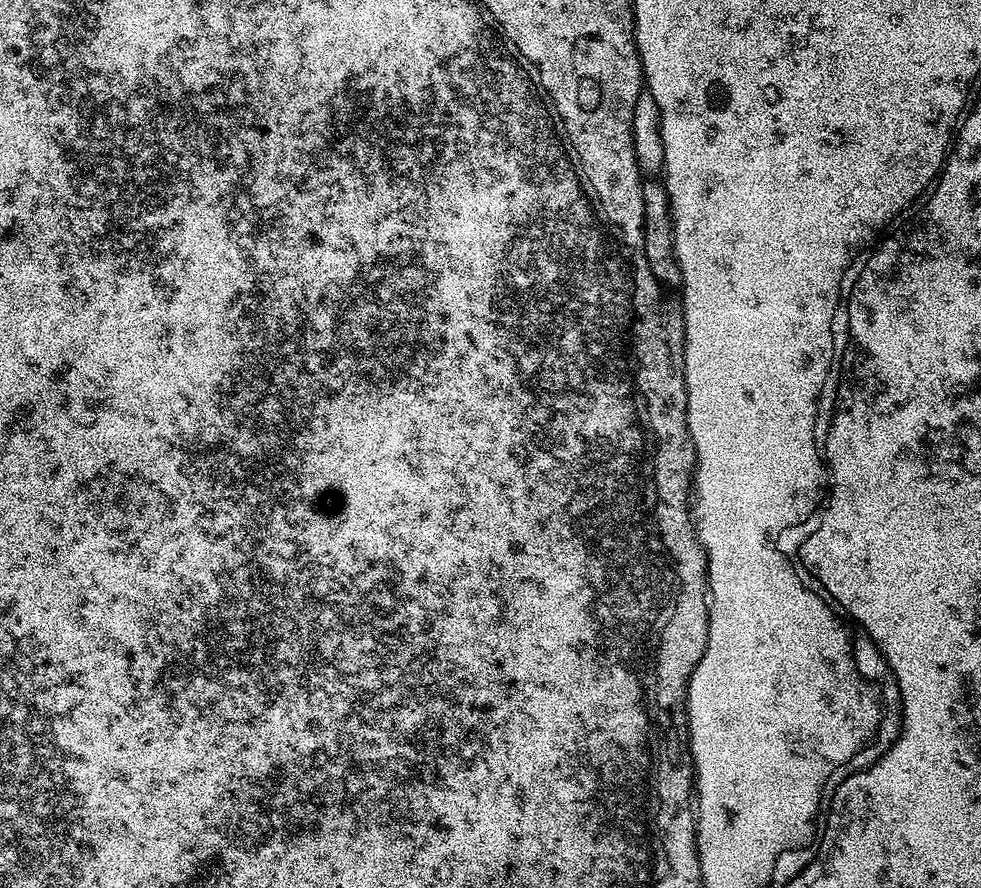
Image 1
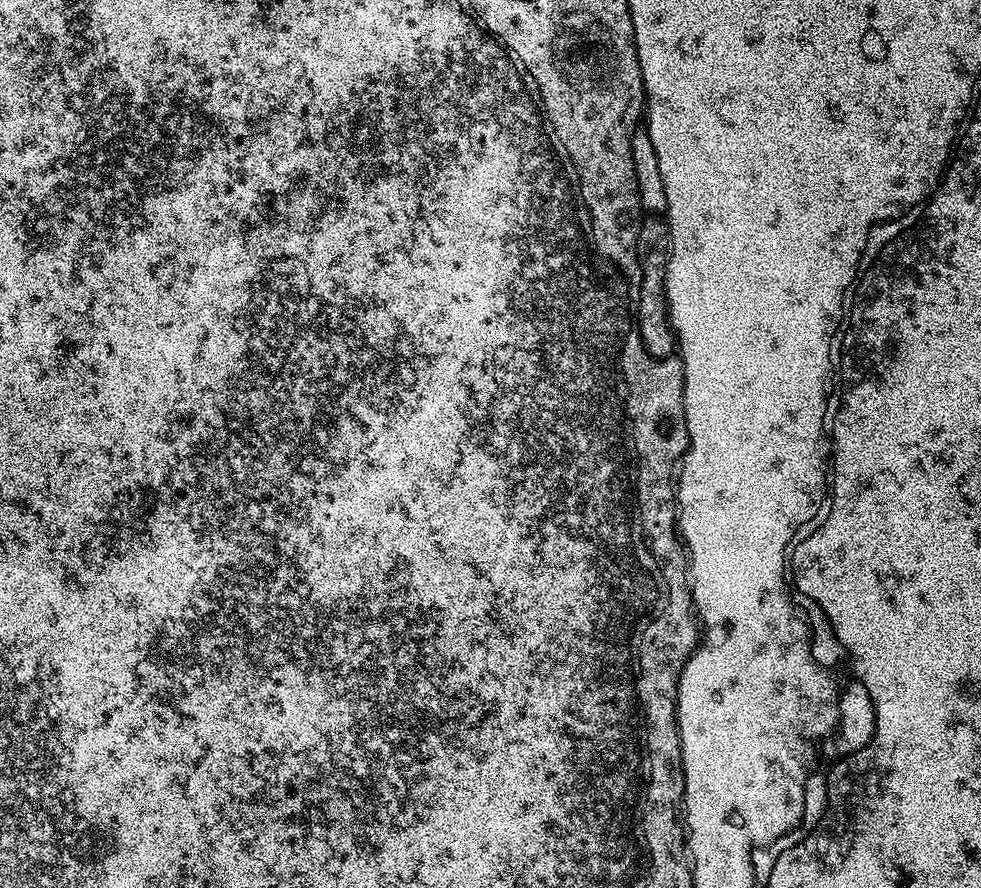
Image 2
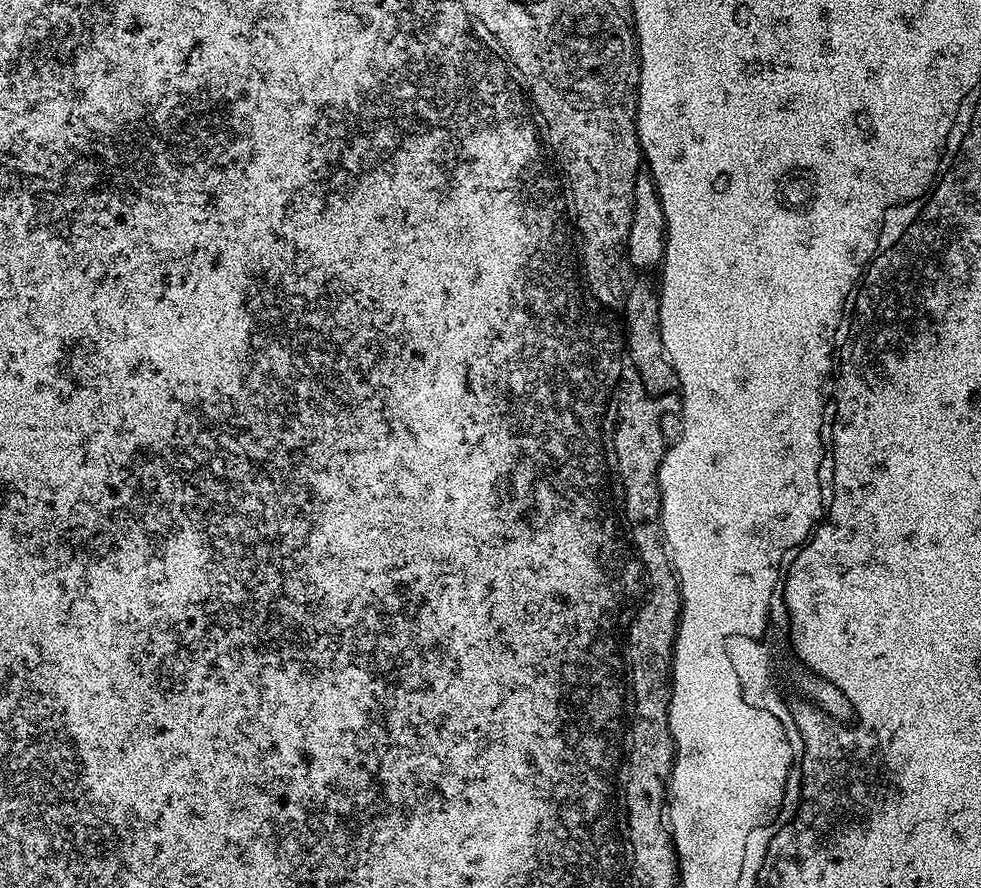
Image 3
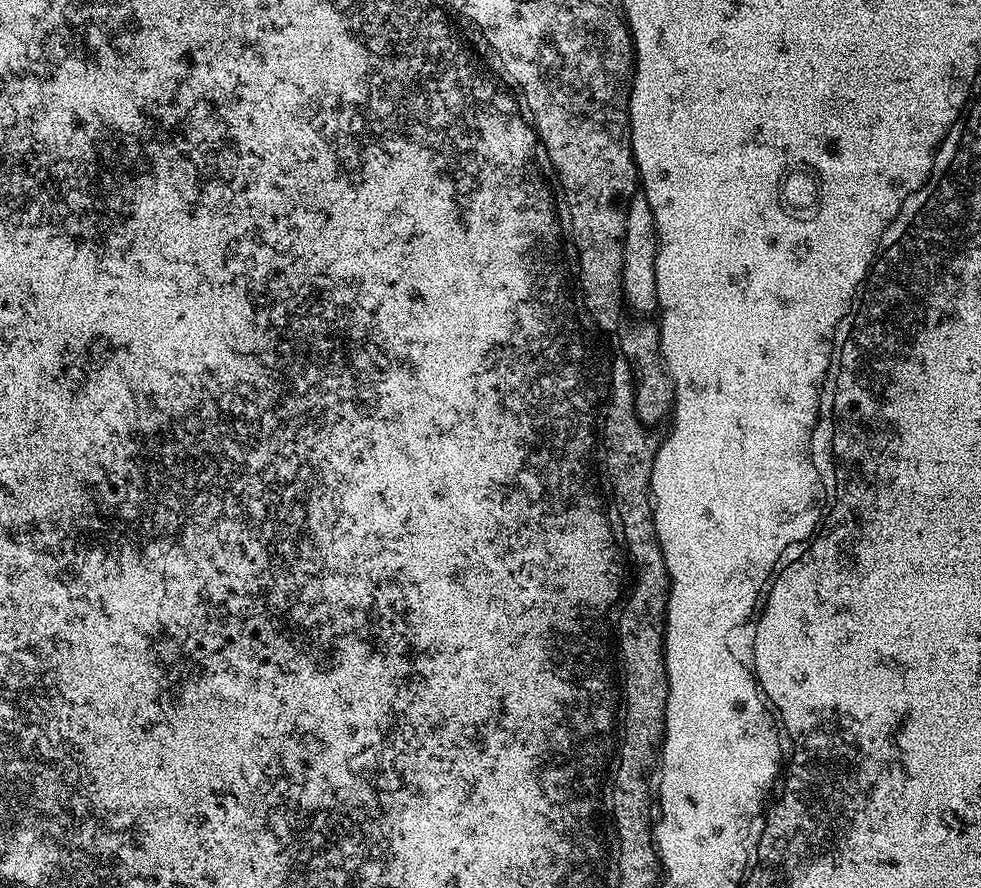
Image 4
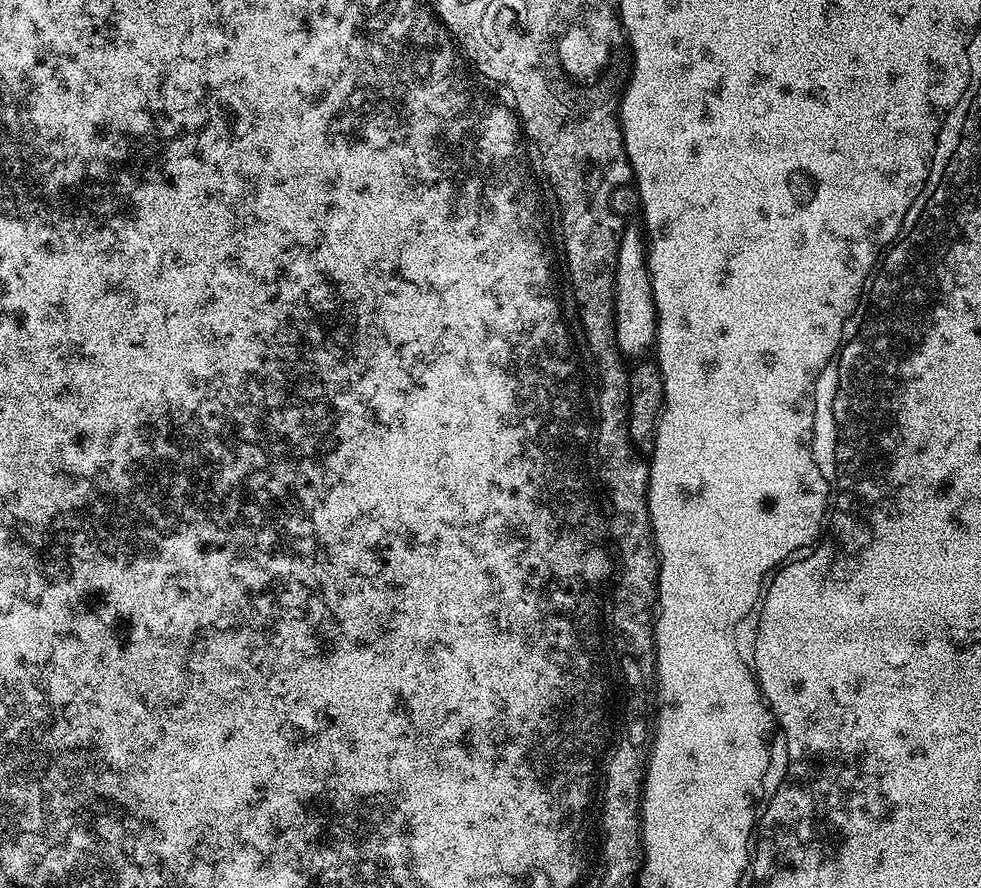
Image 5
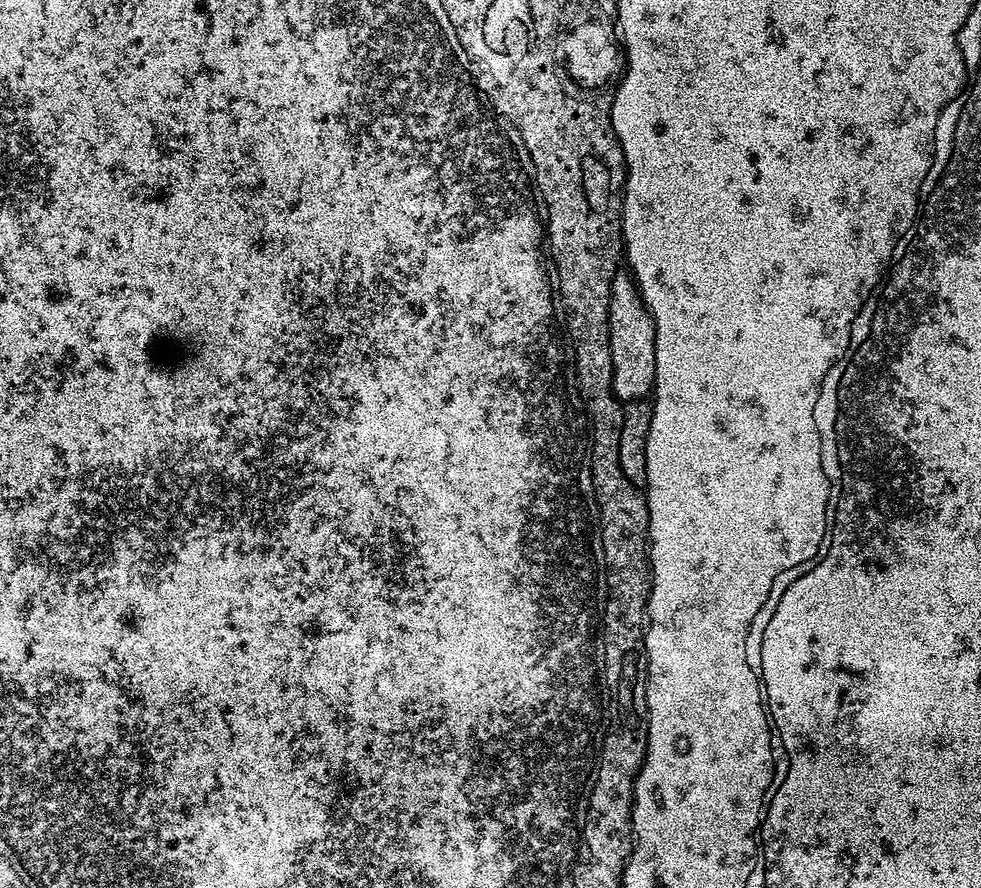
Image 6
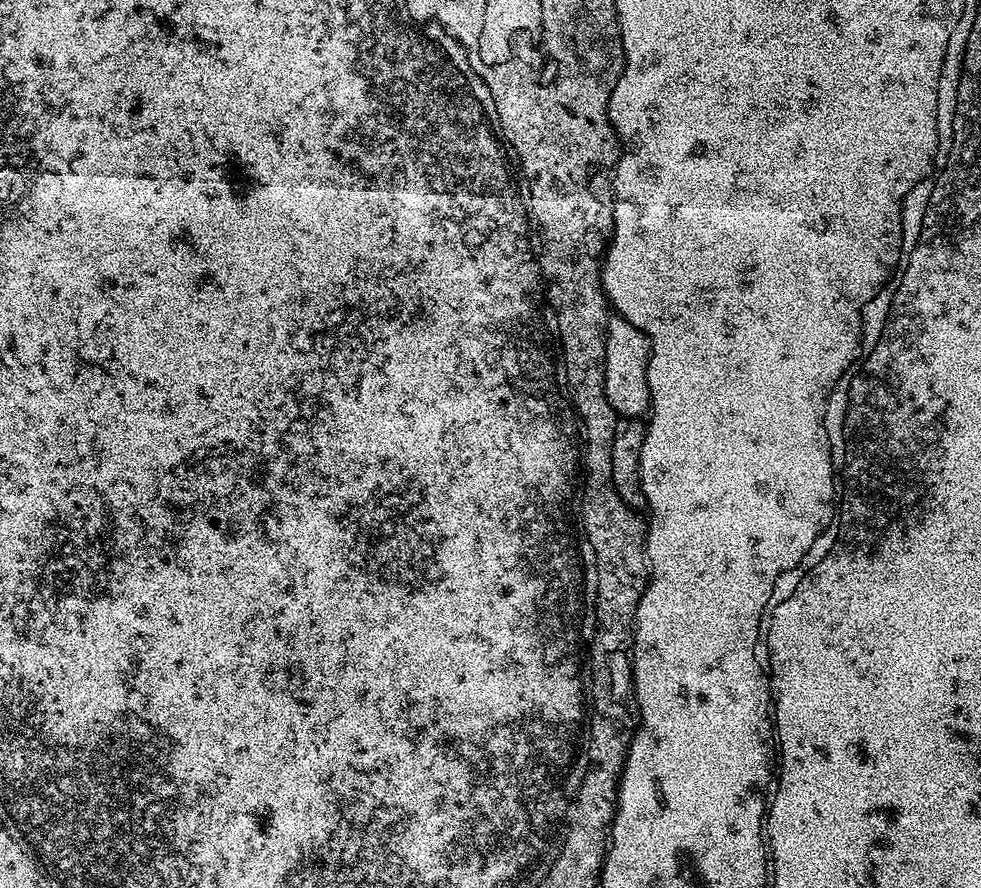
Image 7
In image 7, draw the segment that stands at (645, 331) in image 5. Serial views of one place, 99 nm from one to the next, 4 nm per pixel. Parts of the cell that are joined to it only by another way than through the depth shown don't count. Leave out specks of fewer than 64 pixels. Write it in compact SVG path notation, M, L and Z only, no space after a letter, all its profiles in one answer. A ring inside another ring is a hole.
M609 315L604 339L604 393L617 417L640 418L649 411L652 395L648 385L648 357L651 354L647 334L622 317Z

